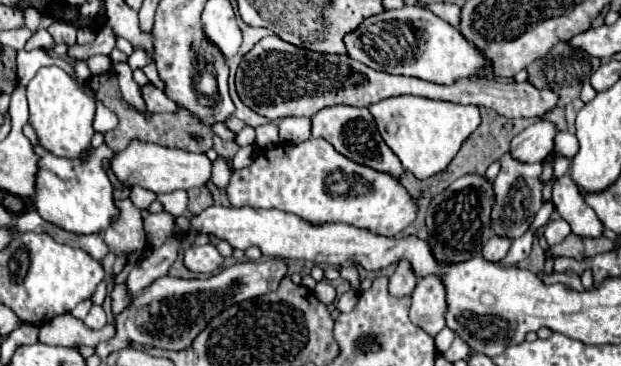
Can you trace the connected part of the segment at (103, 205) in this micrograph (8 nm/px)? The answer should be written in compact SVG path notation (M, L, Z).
M29 124L23 128L23 134L35 144L37 154L41 156L39 162L41 170L37 174L37 196L35 196L35 208L41 214L41 218L73 234L105 232L119 216L119 210L113 200L113 186L105 170L101 168L101 160L105 157L113 157L115 152L103 143L95 150L91 150L91 156L85 160L59 158L53 156L51 152L45 152L37 144L35 130Z

